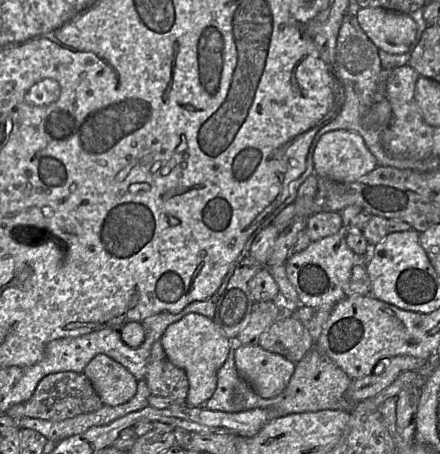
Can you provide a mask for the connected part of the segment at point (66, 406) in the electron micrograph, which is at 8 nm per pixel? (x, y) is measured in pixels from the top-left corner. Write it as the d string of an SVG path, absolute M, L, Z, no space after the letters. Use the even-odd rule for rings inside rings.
M62 371L43 377L29 400L13 405L5 414L15 421L23 417L60 421L96 411L102 406L103 402L96 393L91 381L83 372Z

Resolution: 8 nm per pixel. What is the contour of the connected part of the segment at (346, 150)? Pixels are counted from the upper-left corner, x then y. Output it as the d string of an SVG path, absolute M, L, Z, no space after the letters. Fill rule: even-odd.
M343 129L321 135L312 158L315 174L337 183L353 183L378 166L362 137Z

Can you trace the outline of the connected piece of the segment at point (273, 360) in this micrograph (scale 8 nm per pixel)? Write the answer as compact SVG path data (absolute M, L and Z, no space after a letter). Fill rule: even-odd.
M237 342L234 352L237 372L262 398L272 398L287 386L294 363L257 345Z

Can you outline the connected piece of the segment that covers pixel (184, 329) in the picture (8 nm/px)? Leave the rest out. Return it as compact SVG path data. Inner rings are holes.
M189 313L170 324L160 341L170 362L183 369L187 375L187 404L203 407L216 389L217 373L229 354L230 339L212 319L202 314Z

